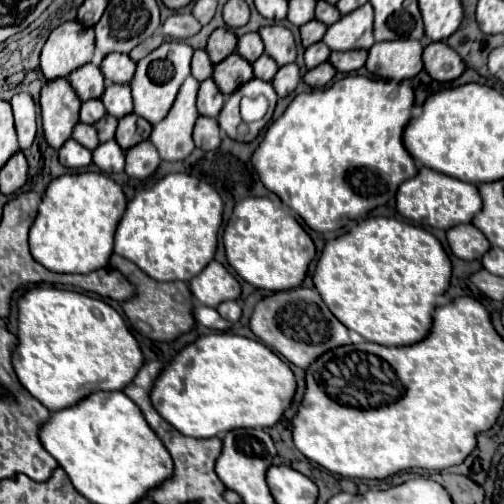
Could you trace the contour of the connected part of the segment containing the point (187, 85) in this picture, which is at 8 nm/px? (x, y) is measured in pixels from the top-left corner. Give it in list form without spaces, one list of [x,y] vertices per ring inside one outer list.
[[[187,76],[165,120],[153,124],[151,128],[149,140],[153,142],[153,146],[157,148],[163,160],[183,160],[195,148],[191,140],[191,132],[199,116],[195,108],[197,90],[199,90],[199,82],[193,80],[193,76]]]

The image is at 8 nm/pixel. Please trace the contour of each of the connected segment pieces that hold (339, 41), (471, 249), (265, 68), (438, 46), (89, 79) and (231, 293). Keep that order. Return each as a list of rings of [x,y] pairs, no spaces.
[[[363,4],[361,8],[341,16],[337,22],[327,26],[323,42],[331,50],[355,50],[355,48],[371,48],[373,46],[373,8],[371,4]]]
[[[459,224],[445,232],[451,252],[461,260],[481,258],[489,250],[487,238],[473,224]]]
[[[267,54],[259,56],[259,60],[255,60],[251,66],[253,66],[255,78],[261,78],[261,80],[265,80],[265,82],[269,82],[269,80],[273,78],[273,74],[277,72],[277,68],[279,68],[279,66],[275,64],[275,60],[269,58]]]
[[[431,42],[425,46],[423,68],[431,78],[439,82],[451,82],[459,78],[465,70],[459,54],[451,50],[445,42]]]
[[[85,64],[77,68],[77,72],[71,72],[69,84],[83,102],[91,98],[99,98],[105,90],[105,78],[99,72],[99,66],[95,64]]]
[[[209,262],[207,268],[189,282],[189,290],[197,302],[215,308],[225,300],[235,300],[241,286],[223,264]]]

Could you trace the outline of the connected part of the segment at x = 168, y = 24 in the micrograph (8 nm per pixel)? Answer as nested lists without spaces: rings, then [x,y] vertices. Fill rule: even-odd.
[[[175,12],[175,14],[171,14],[161,24],[161,30],[163,30],[163,34],[167,34],[171,38],[179,38],[181,40],[181,38],[187,38],[187,36],[197,34],[201,30],[201,24],[189,12],[185,12],[185,14]]]

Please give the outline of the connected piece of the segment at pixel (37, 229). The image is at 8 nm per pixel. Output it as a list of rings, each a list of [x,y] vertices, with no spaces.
[[[95,172],[63,174],[43,192],[37,216],[29,228],[31,256],[51,272],[87,274],[107,266],[113,252],[115,226],[125,210],[125,194],[111,178]]]

